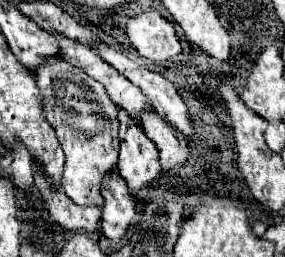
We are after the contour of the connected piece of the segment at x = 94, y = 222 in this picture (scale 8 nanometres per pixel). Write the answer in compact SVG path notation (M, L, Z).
M34 175L34 183L42 191L48 205L48 213L56 225L60 225L66 231L86 231L86 233L100 231L102 209L94 205L86 207L76 205L60 189L50 189L50 181L42 175Z

